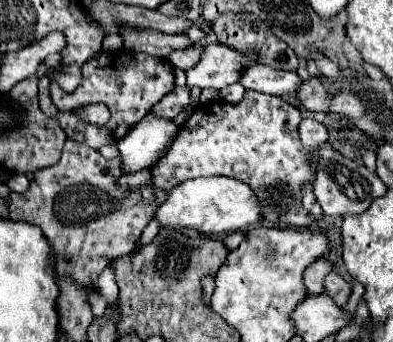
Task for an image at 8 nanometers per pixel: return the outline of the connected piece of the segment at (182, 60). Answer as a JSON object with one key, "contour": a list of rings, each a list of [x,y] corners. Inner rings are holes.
{"contour":[[[196,44],[196,48],[186,48],[186,50],[174,50],[168,60],[172,62],[172,66],[188,70],[192,66],[198,64],[200,60],[200,52],[202,52],[202,44]]]}

